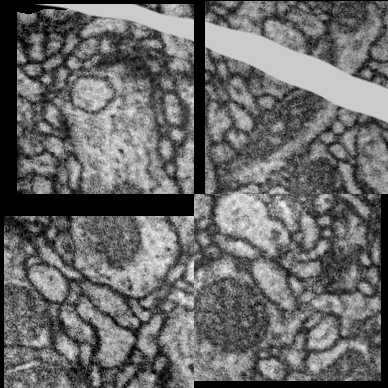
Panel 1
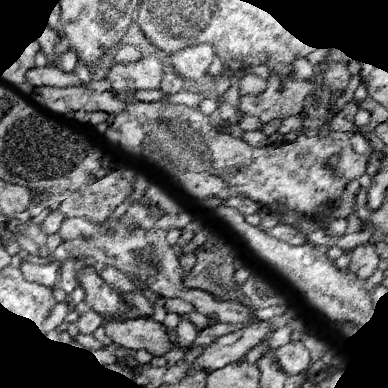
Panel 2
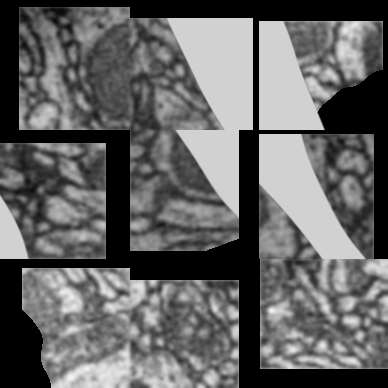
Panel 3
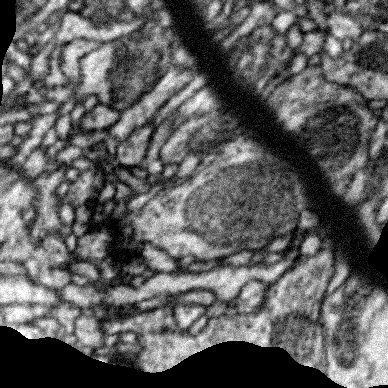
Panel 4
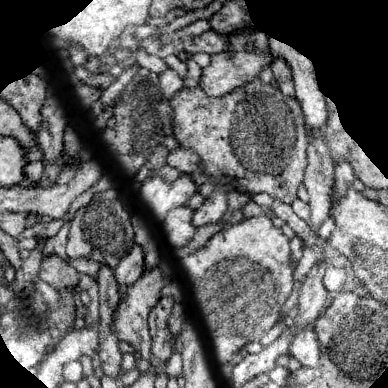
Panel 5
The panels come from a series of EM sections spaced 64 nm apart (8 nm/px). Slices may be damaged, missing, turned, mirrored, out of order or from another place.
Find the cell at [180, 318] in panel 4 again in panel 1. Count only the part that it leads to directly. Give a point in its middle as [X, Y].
[43, 189]

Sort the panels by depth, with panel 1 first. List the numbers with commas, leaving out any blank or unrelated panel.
1, 2, 5, 3, 4

